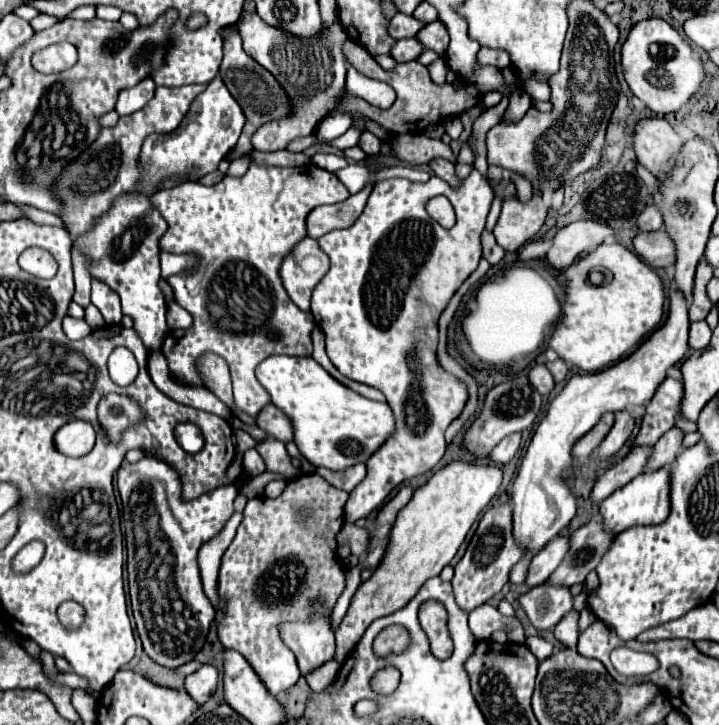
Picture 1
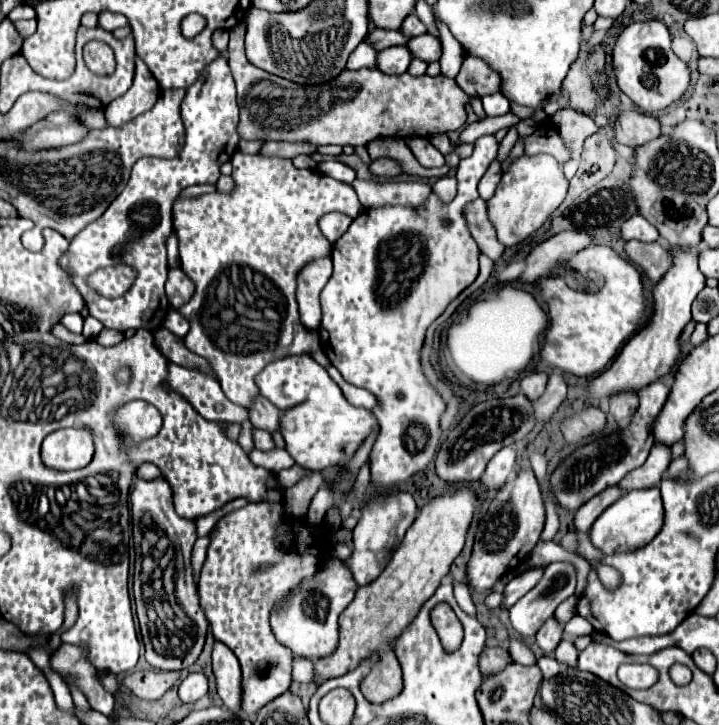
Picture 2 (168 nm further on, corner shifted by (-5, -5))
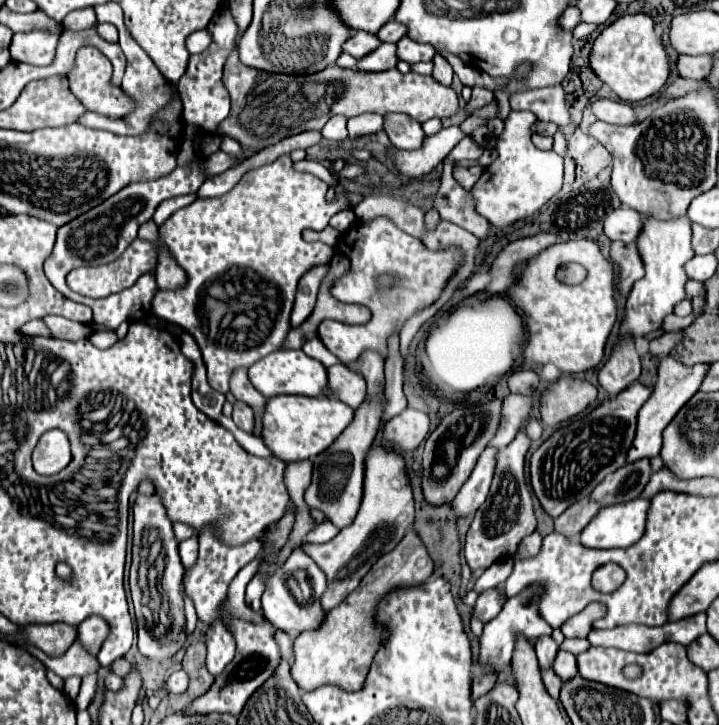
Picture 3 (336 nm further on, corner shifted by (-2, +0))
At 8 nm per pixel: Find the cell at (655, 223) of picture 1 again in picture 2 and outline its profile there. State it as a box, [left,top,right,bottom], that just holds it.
[621,214,659,242]

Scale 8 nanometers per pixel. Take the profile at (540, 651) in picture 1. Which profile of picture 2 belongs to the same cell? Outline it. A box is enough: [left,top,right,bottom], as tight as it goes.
[537,656,561,680]

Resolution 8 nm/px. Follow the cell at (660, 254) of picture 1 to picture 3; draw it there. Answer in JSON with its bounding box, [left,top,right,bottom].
[610,241,644,295]

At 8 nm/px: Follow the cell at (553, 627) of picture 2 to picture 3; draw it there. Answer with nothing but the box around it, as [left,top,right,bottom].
[534,635,558,667]

